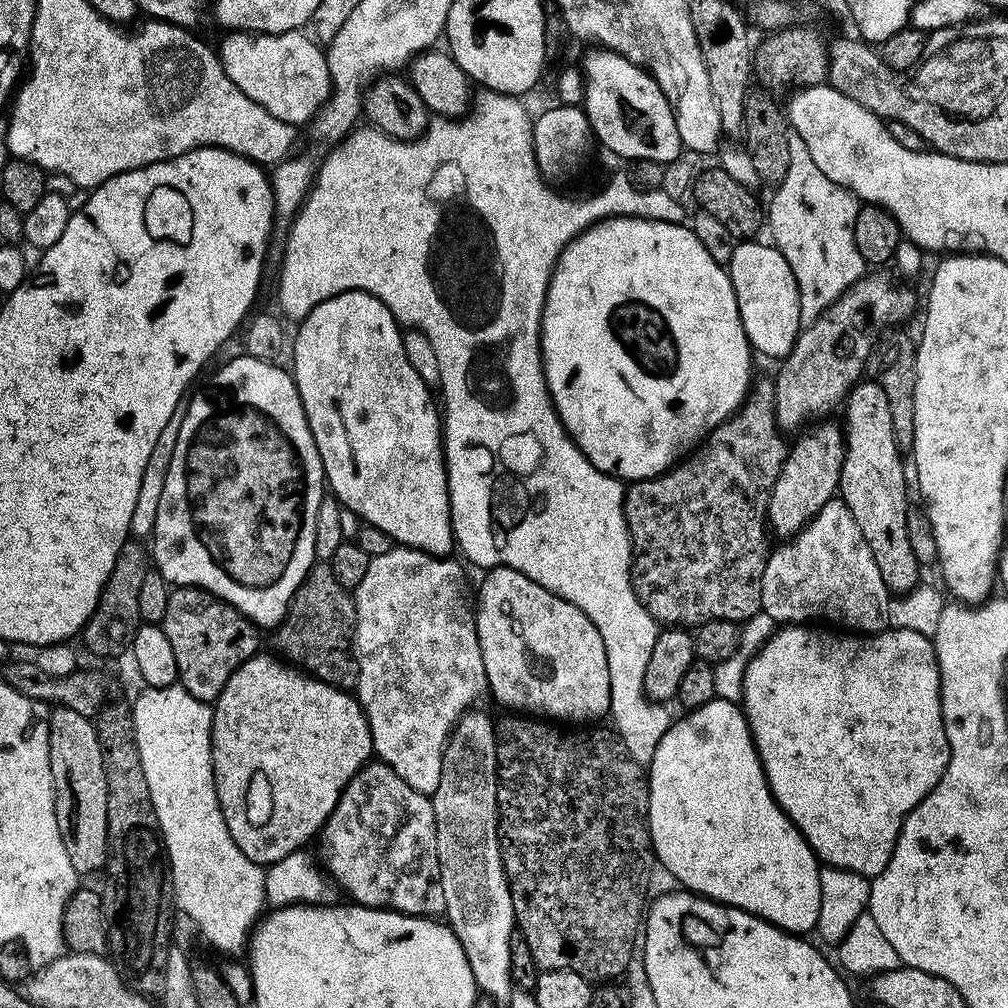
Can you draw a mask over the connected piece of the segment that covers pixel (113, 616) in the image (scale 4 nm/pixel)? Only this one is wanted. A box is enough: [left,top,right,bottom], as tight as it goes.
[82,542,150,656]

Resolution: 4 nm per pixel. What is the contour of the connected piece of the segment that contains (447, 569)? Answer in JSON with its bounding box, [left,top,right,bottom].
[354,546,488,794]

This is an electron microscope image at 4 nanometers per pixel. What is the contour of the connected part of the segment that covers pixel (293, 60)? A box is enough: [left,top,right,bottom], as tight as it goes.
[218,30,332,126]

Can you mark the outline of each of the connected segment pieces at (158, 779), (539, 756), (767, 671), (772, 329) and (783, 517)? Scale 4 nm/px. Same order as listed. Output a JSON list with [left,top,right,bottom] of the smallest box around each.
[[131,684,265,953],[495,714,654,982],[742,626,948,878],[728,238,801,360],[766,422,846,538]]

